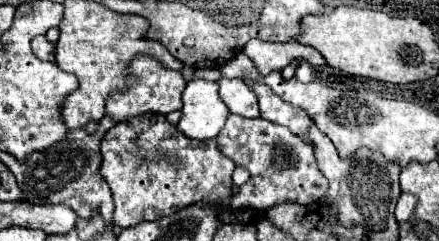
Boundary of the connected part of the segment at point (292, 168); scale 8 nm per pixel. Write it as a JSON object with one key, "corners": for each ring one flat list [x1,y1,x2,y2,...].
{"corners":[[229,114,223,130,215,138,223,156,231,158,237,166,249,170,251,180,239,188,239,194,233,196,229,208,239,210,259,210,265,212,275,204,297,202,303,206,315,204,323,198,327,190,327,178,317,168,317,160,313,154,313,146,301,142,297,136,291,136,287,128,271,124,263,118,243,118]]}

